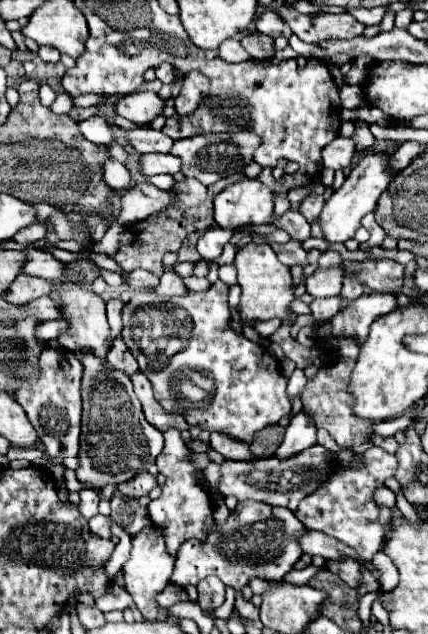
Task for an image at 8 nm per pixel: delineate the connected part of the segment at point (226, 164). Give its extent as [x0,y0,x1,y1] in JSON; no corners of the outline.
[171,130,261,186]

